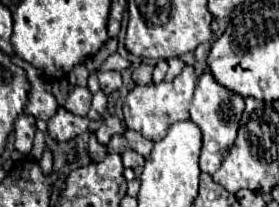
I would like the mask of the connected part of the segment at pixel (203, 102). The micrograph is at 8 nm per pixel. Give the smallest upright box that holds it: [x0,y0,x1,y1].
[190,71,244,175]

